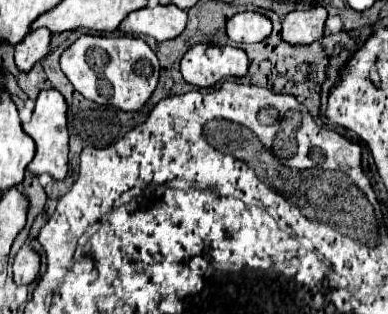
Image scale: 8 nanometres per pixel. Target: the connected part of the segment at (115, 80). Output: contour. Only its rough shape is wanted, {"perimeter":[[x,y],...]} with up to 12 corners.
{"perimeter":[[82,35],[60,55],[72,87],[142,109],[160,73],[130,35]]}

